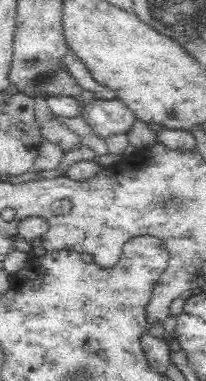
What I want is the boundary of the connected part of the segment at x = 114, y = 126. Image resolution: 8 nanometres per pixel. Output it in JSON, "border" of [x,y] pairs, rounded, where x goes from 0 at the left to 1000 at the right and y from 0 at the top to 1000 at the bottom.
{"border":[[[461,257],[413,268],[393,304],[442,339],[490,362],[617,349],[655,323],[650,291],[636,291],[578,257],[544,262]]]}

